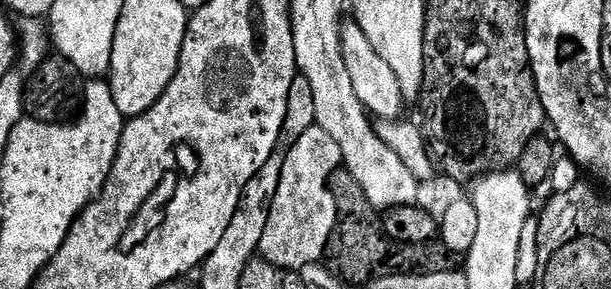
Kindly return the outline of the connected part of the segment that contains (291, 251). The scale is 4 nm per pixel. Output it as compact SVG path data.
M313 126L291 145L283 161L279 187L271 201L260 258L284 271L298 273L307 265L324 260L325 246L337 224L335 197L329 188L329 179L341 166L341 150L327 129Z

